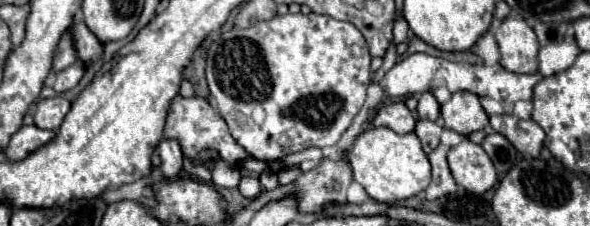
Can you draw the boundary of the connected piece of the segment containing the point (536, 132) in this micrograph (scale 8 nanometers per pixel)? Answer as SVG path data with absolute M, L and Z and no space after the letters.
M503 114L503 116L489 116L489 124L495 132L503 134L525 158L537 158L545 132L543 128L533 122L533 120L519 120L513 114Z

